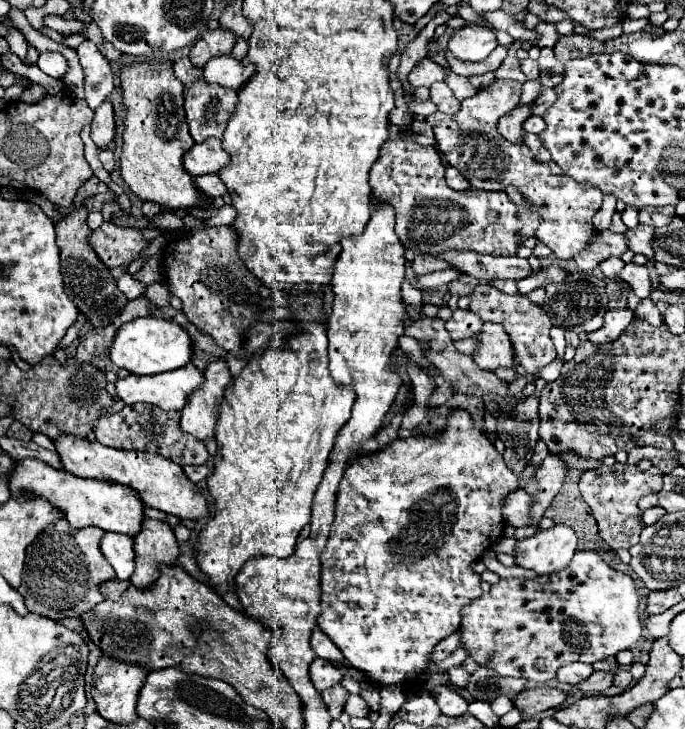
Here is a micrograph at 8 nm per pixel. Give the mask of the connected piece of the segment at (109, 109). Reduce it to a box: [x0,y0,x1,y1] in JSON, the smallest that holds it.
[91,101,115,149]

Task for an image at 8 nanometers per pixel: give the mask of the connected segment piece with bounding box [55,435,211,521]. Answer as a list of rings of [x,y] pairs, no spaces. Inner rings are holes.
[[[73,435],[59,437],[55,441],[55,445],[57,445],[57,453],[63,461],[65,471],[69,471],[77,477],[91,477],[91,479],[99,479],[99,481],[127,485],[127,487],[139,491],[139,495],[147,507],[155,507],[155,509],[175,515],[179,519],[197,521],[211,513],[211,507],[209,507],[207,499],[203,497],[201,489],[193,481],[189,481],[185,477],[185,471],[171,459],[165,459],[165,457],[153,455],[153,453],[145,453],[145,451],[119,451],[113,447],[103,447],[97,441],[91,443],[87,439],[79,439]]]

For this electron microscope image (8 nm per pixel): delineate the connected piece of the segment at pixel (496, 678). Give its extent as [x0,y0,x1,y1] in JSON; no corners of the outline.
[467,669,525,701]

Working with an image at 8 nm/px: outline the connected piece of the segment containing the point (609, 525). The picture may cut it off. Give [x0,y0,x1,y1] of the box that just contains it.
[579,463,663,549]

